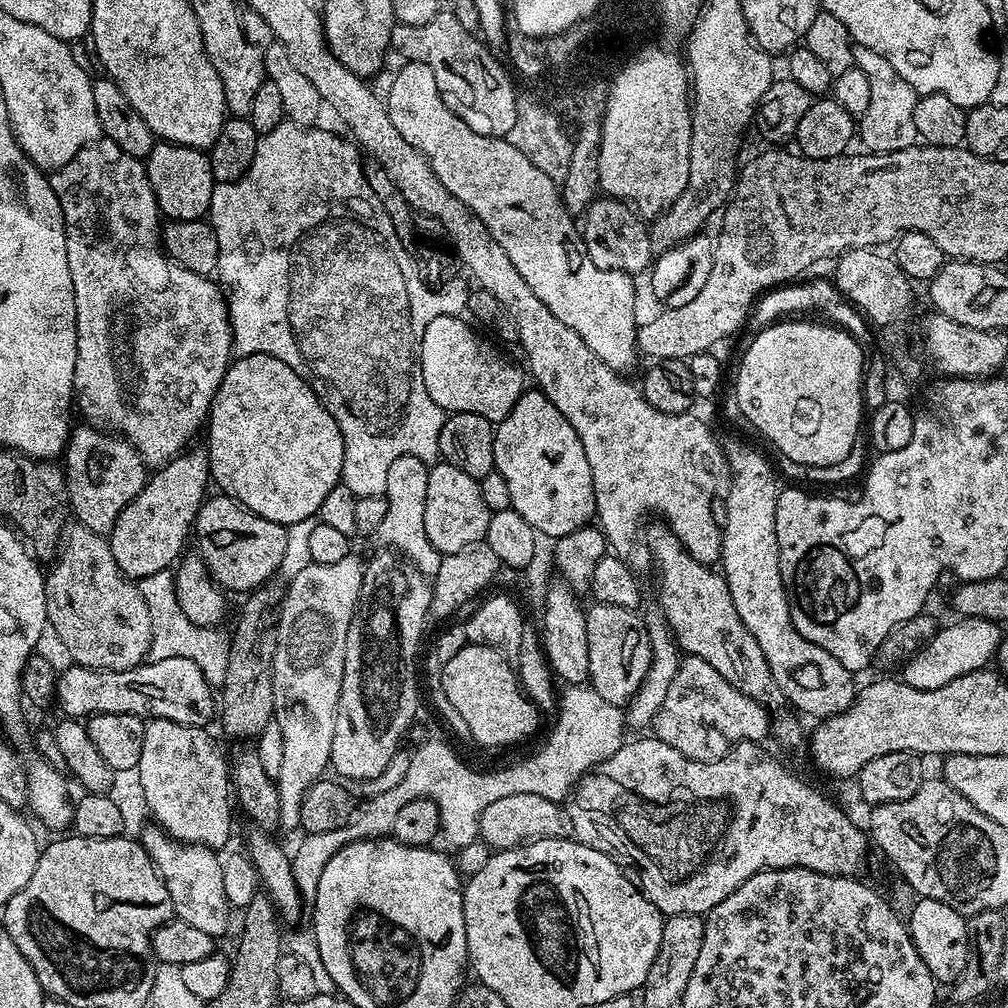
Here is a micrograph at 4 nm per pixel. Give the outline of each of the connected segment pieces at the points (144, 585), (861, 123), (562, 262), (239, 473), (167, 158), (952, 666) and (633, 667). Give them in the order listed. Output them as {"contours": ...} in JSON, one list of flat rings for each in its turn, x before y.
{"contours":[[[171,571,150,574,139,581,138,587,146,602,146,610,150,610,152,623,152,645,147,659,153,661,162,658,190,658,198,662,202,674,208,679,213,690,223,688,226,682,229,633,219,632,221,629,216,626,195,624,190,618,186,618,182,606,176,600,176,578]],[[856,44,854,47,854,65,860,68,870,78,870,110,866,110,864,116,858,120,858,140,865,144,865,149,873,153,897,152,903,148,911,148,917,143,916,127,914,126,914,106,918,99,918,93,911,88,890,66,882,54,874,54,866,46]],[[404,62,399,66,401,68,397,70,396,77,388,88,388,96,386,95,390,122,394,122,398,134,402,134,402,138,406,138,410,146,417,148,428,159,442,186,446,186,446,190,450,190,454,198,458,198,473,214,482,218,486,230,494,234,498,246,502,246,510,262,514,262,514,270,518,270,526,286,530,286,530,290,534,290,534,294,538,294,538,298,546,302,550,314,575,330,582,342,586,342,586,346,590,346,590,350,594,350,594,354,598,354,598,358,606,362,606,366,617,370,630,367,636,356,638,357,638,319,636,320,636,288,632,285,633,277,618,270,599,269,588,260,581,229,563,204,557,181,542,174,542,170,534,166,534,162,530,162,530,158,526,158,526,154,522,154,522,150,514,147,507,138,483,136,470,130,470,126,466,126,462,118,455,116,446,106,446,102,442,102,440,91,434,82,434,74,430,74,430,66,411,62]],[[259,352,258,354,250,354,249,356,233,359,212,399,210,415,206,421,207,432,208,470,215,487,217,484,220,487,217,489,223,495,232,497,233,500,238,501,242,506,246,506,254,514,258,514,270,522,293,526,292,524,300,524,303,520,309,519,308,521,311,521,319,513,326,494,330,494,330,490,334,490,334,486,341,483,340,475,342,474,342,462,344,461,344,443,342,442,342,434,338,430,338,422,334,422,334,418,328,413,326,406,322,406,322,402,314,394,311,386,301,376,294,374,294,370,290,370,290,366,286,366,286,362,282,362,270,354]],[[158,142,146,157,146,171,156,205,168,220,199,220,207,217,214,181,208,157,201,149]],[[966,616,953,619,953,624,941,627,928,644,923,644,916,653,903,665,902,679,905,684,918,690,938,690,946,686,946,682,954,682,954,678,962,678,971,672,987,669,999,653,1002,639,1001,625,993,620,983,620]],[[593,603,591,607,592,609,589,607,584,613,586,618,586,646,590,650,588,684,598,694,602,694,602,698,606,698,606,702,627,706,642,686,642,682,646,678,646,670,650,670,652,647,648,641,648,629,645,621,636,617,637,613,633,609,598,603]]]}

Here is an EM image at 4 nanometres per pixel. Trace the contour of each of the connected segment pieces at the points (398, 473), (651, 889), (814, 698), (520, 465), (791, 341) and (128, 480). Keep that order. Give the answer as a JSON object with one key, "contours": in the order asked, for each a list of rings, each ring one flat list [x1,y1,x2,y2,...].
{"contours":[[[413,456,394,458,390,462,390,470,386,470,386,486,383,496,388,500,386,514,382,526,378,526,375,534,381,545,403,554,415,564,421,574,431,578,438,574,441,552,433,546,426,534,426,486,428,485,429,465]],[[655,738,631,740,621,744,617,752,610,754,610,758,596,765,587,776,580,777,574,791,566,800,566,820,570,825,571,835,579,844,604,852,629,869,632,867,636,871,635,879,638,881,640,891,665,917,678,914,704,916,711,908,718,906,722,898,734,894,734,890,738,890,738,886,742,886,742,882,750,879,755,872,763,872,769,868,809,868,831,876,850,877,855,877,863,870,864,859,868,856,868,848,870,849,870,840,865,829,863,827,860,829,834,801,827,800,818,789,803,784,794,773,787,772,759,743,744,740,717,760,691,760,678,754,674,746,666,746,666,742,661,740]],[[736,444,732,449,727,449,726,468,730,475,726,480,726,488,728,484,728,493,724,496,724,516,722,512,722,535,720,538,720,558,718,564,722,569,722,575,726,582,726,586,730,590,730,598,734,598,734,610,738,610,738,618,742,618,742,626,746,626,746,630,750,630,750,634,754,634,754,642,758,642,758,646,762,649,762,654,766,658,766,662,770,662,770,670,774,674,774,682,778,682,782,694,788,700,789,705,791,705,797,713,803,714,805,717,808,715,816,716,815,718,823,718,826,716,833,716,839,712,845,712,847,708,851,706,852,699,856,696,858,691,857,685,852,685,852,680,854,680,853,673,848,672,846,666,842,666,842,662,838,662,838,658,834,658,834,654,830,654,830,650,822,650,822,646,814,646,814,642,810,642,810,638,802,638,802,634,798,634,798,630,790,618,788,595,786,594,784,583,782,582,782,574,780,573,780,555,778,554,778,534,776,533,776,497,778,495,778,487,776,488,776,476,772,473,772,468,768,465,767,458,764,457,762,453,755,452,752,448,747,448,744,444]],[[523,392,507,418,495,425,494,431,495,471,500,472,502,478,506,478,506,486,510,486,513,510,522,514,535,532,541,537,559,538,593,523,596,514,594,478,590,474,590,462,586,462,586,450,582,450,582,438,578,438,574,426,566,422,562,410,558,410,544,392]],[[787,318,779,323,770,325,768,328,759,329,757,335,748,344,748,349,744,352,744,357,740,360,740,369,736,372,736,400,735,407,742,410,745,421,753,424,782,455,788,460,793,460,796,464,805,464,808,468,828,468,831,464,836,466,843,465,844,459,850,454,856,439,862,436,862,420,860,424,860,415,865,415,864,404,864,376,866,373,865,349,848,332,840,327,835,327,827,322,817,322,811,324,808,318]],[[91,426,73,427,62,457,64,477,68,479,70,512,85,528,101,534,111,533,118,514,144,488,150,472,135,448,119,434]]]}

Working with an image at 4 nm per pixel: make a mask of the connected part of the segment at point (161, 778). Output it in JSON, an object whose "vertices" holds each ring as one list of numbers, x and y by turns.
{"vertices":[[166,718,148,720,144,725,138,769,147,809,151,817,153,814,156,818,157,825,176,840,204,844,213,850,220,850,227,842,232,828,230,766,206,733,204,728,170,722]]}

